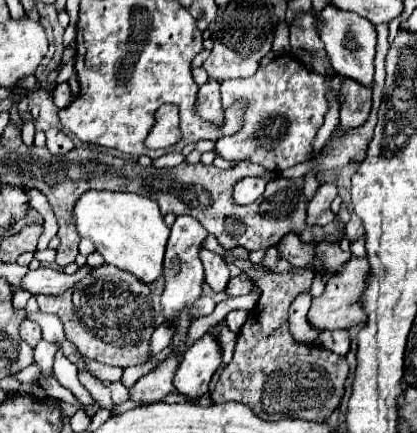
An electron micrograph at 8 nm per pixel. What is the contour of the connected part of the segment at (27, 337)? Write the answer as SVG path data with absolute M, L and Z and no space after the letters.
M25 318L25 320L23 320L23 324L21 324L19 332L21 332L23 340L25 340L31 348L35 348L35 346L37 346L37 342L41 340L41 328L39 328L39 324L37 324L37 322L33 322L33 320L29 320L29 318Z

